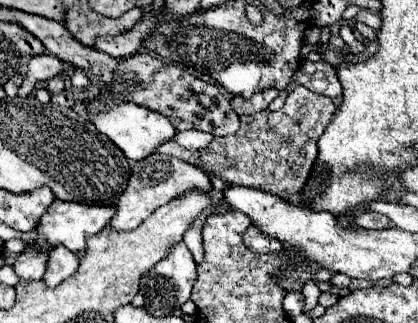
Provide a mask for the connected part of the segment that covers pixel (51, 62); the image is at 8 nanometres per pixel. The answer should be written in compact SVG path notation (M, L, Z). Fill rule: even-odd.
M52 54L32 56L32 58L28 60L28 74L26 74L26 78L24 78L22 86L20 86L20 94L28 94L28 92L34 88L34 84L38 84L38 82L42 82L42 80L48 80L48 78L52 78L52 76L56 76L56 74L66 76L68 68L70 68L70 64L58 60L58 58L52 56Z

